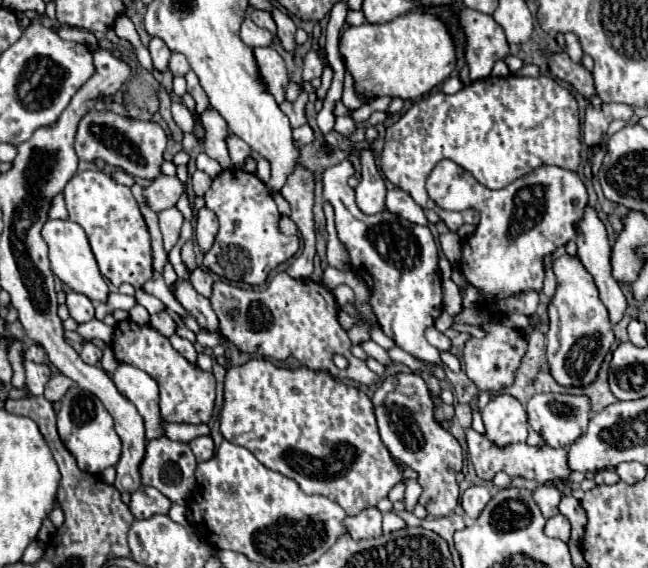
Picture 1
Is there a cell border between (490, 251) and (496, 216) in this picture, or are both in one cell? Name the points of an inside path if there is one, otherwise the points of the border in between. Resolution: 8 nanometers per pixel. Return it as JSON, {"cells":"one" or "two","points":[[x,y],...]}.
{"cells":"one","points":[[500,236]]}

